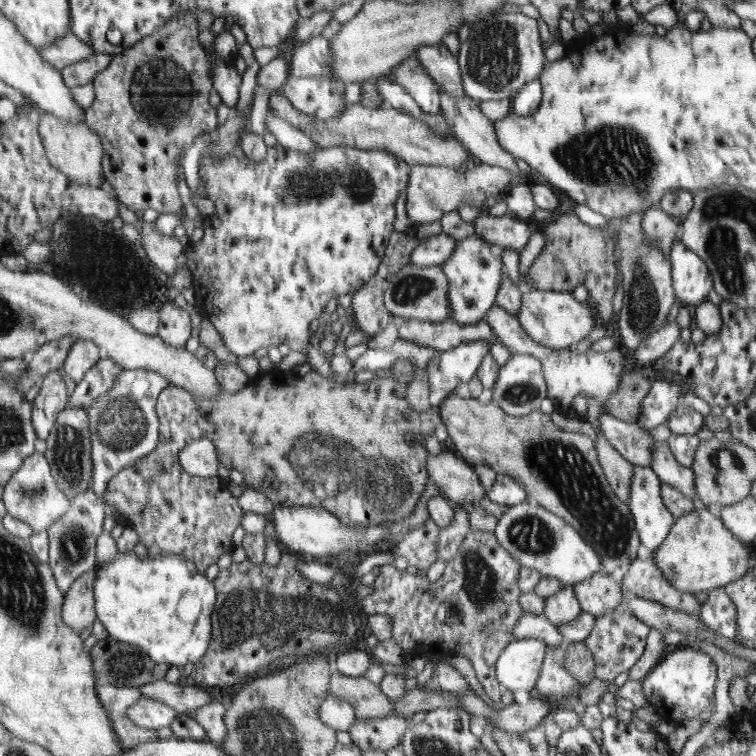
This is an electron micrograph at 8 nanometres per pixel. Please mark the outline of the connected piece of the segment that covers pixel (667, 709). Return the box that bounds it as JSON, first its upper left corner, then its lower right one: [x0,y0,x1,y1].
[641,647,717,721]

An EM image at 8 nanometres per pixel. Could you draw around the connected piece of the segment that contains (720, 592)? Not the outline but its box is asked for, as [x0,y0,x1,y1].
[700,588,736,639]

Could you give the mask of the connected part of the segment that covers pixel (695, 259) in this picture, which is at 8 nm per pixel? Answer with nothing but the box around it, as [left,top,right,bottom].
[669,242,713,307]

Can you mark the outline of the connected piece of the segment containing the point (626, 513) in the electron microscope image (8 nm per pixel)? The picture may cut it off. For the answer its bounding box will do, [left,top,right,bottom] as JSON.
[440,393,639,575]

